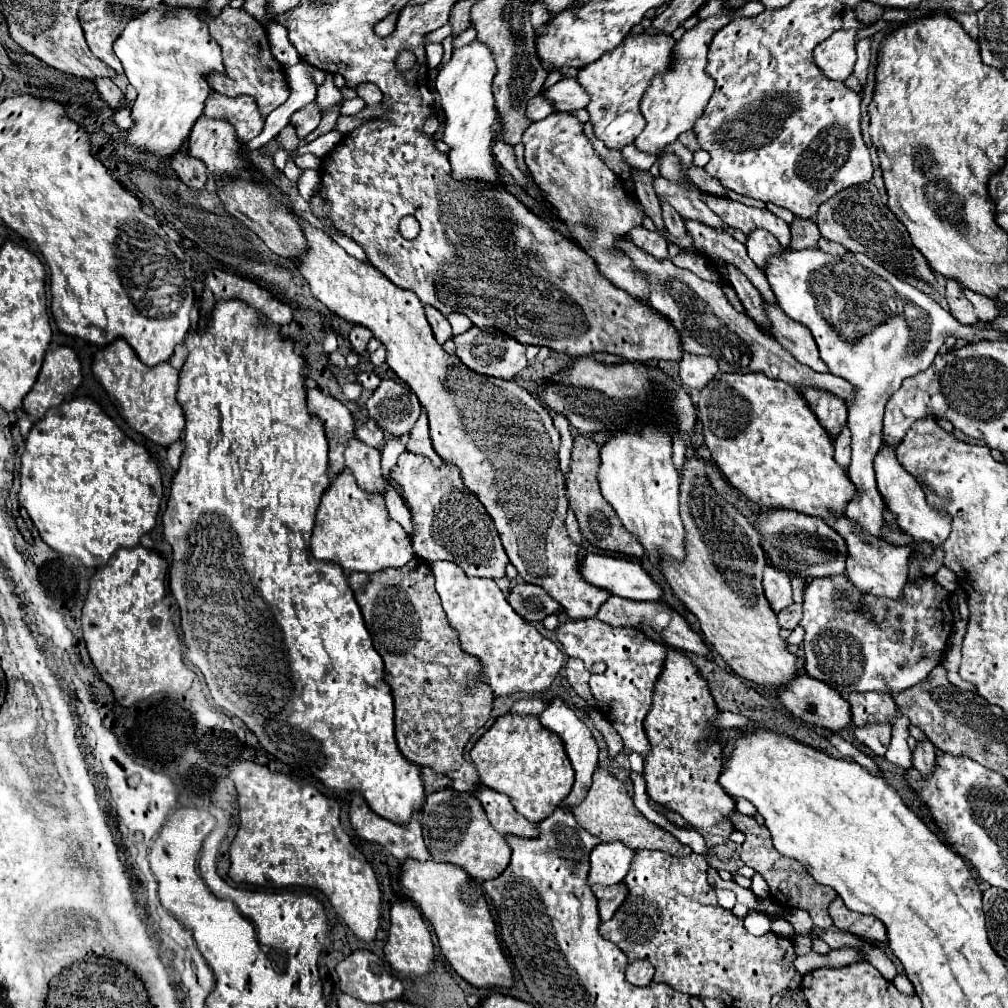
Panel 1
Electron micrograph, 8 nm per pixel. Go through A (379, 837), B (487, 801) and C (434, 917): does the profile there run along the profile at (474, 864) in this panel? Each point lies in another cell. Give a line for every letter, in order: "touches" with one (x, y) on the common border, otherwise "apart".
A: touches (424, 837)
B: touches (486, 815)
C: touches (458, 866)

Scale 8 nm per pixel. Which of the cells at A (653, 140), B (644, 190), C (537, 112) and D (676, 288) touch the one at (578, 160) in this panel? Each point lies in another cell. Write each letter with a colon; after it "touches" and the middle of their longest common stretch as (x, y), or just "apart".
A: apart
B: touches (640, 203)
C: touches (544, 117)
D: touches (633, 266)

